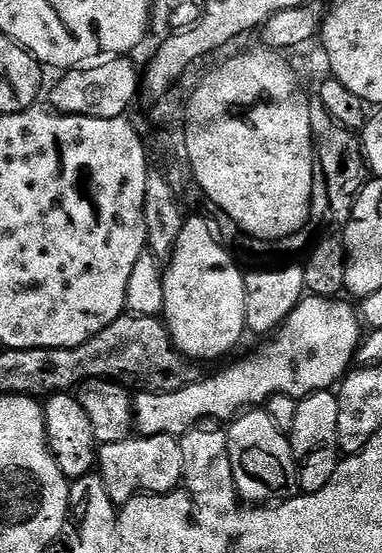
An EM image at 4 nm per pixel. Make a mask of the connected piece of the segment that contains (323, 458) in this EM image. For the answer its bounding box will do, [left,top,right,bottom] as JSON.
[289,392,341,493]

